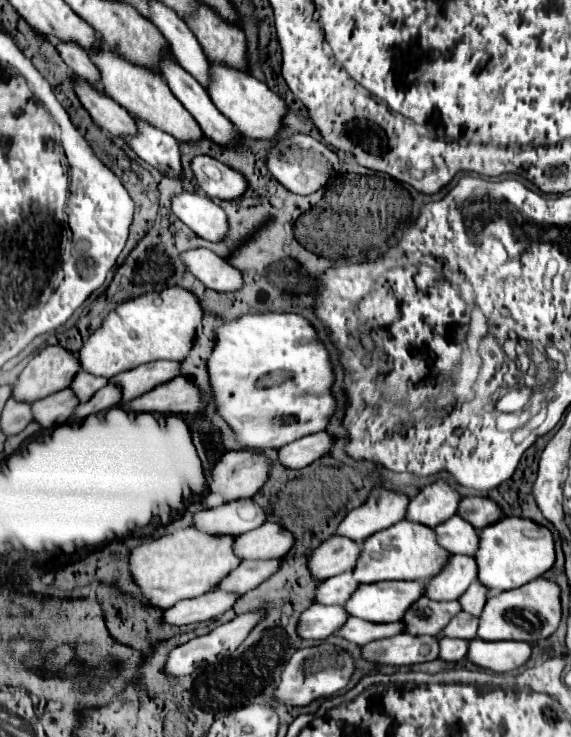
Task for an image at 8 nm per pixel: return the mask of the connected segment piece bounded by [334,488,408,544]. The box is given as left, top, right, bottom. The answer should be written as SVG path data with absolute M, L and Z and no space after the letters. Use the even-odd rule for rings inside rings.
M374 488L366 504L346 514L346 518L334 530L334 536L344 536L354 540L356 544L362 544L374 532L380 532L400 522L404 518L406 506L408 498L404 494Z

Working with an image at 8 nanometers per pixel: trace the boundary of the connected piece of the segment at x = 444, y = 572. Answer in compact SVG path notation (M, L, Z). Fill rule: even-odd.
M454 554L442 570L424 582L424 594L430 600L458 600L476 580L476 560Z

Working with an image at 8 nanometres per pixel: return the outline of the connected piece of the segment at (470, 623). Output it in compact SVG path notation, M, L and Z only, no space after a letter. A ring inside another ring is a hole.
M458 612L448 626L442 630L444 636L448 638L462 638L462 640L472 640L476 638L476 628L478 628L478 618L466 612Z

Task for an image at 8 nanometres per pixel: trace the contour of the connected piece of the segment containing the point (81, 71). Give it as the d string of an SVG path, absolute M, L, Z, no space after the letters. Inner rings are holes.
M48 36L48 40L54 44L60 58L70 66L76 76L84 76L84 80L92 80L92 84L100 88L100 74L96 72L96 66L92 64L86 48L82 48L78 42L62 42L56 36Z

